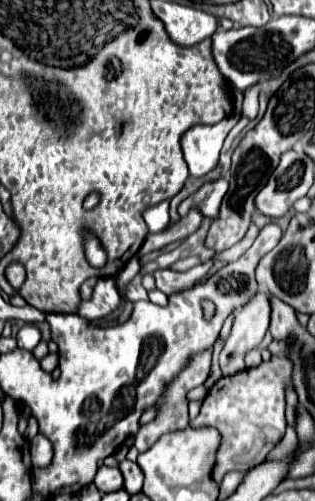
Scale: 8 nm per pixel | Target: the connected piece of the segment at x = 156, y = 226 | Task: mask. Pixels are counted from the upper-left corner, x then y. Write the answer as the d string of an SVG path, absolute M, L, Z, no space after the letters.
M170 199L160 201L160 203L148 207L148 209L142 213L142 217L144 217L150 233L158 233L158 231L162 231L162 229L168 227L168 223L170 223L168 207L170 207Z

